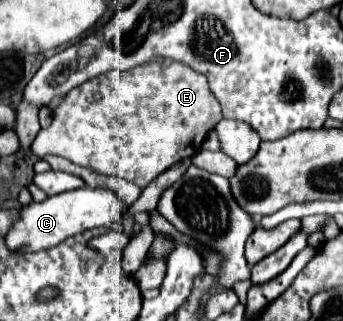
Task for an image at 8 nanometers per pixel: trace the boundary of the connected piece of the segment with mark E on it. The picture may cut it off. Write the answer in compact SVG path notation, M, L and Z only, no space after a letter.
M155 59L129 71L109 71L105 75L97 75L69 91L65 101L53 109L53 123L47 129L41 129L31 143L31 151L37 157L45 157L49 153L59 155L91 171L115 175L145 189L171 165L193 157L201 149L205 135L219 121L221 105L201 73L195 73L191 67L185 67L177 61Z

